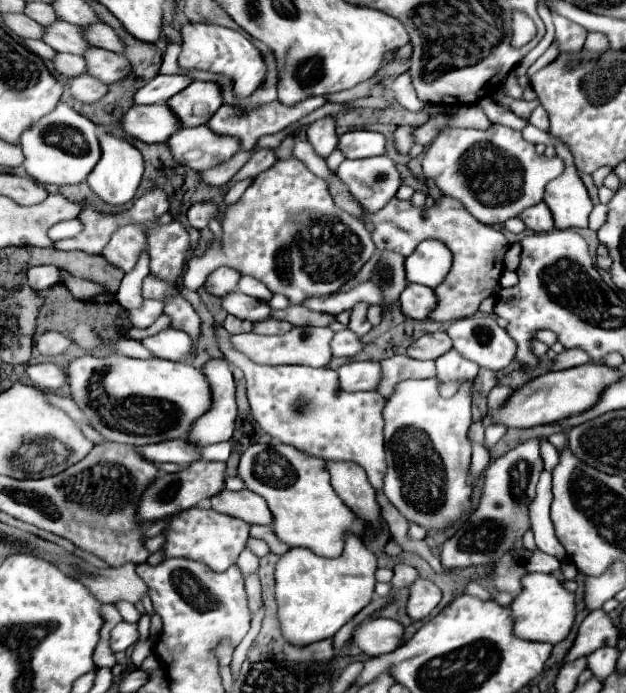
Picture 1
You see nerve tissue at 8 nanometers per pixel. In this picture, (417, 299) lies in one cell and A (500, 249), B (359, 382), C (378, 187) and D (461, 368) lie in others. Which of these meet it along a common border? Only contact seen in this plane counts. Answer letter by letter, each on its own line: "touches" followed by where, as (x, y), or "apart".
A: touches (436, 303)
B: apart
C: apart
D: apart

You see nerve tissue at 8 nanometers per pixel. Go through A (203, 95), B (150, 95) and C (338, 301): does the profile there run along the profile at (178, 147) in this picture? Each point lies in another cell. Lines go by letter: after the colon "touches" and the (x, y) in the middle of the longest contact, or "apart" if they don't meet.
A: touches (194, 126)
B: apart
C: apart

